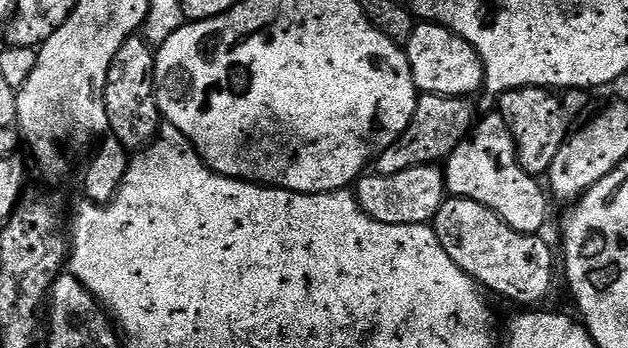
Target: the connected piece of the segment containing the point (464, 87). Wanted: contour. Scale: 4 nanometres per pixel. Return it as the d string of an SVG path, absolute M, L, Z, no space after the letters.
M417 24L408 40L406 52L412 78L421 94L433 93L443 97L471 98L472 93L485 88L484 64L478 51L474 51L474 47L466 43L466 39L462 39L444 25Z

